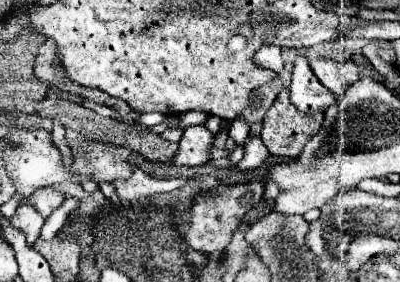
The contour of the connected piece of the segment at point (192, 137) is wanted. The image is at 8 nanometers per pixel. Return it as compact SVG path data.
M202 124L202 126L188 126L182 134L178 154L172 160L176 166L200 166L210 160L208 148L214 142L214 134Z

